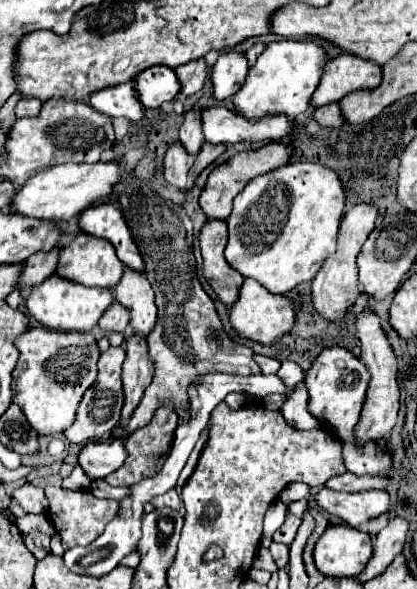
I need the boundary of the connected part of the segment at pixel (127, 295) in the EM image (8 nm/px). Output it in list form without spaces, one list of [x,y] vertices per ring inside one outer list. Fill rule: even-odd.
[[[125,269],[123,279],[115,287],[115,301],[131,309],[133,335],[147,337],[153,331],[153,323],[157,321],[157,305],[145,273]]]

